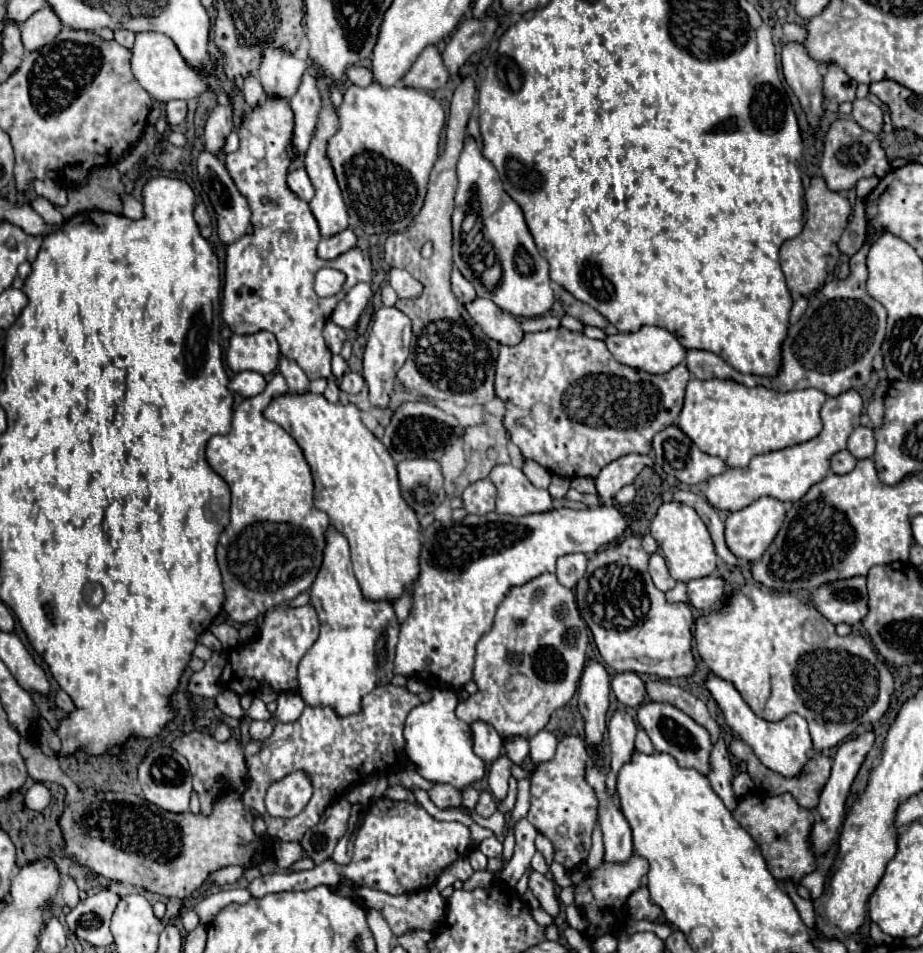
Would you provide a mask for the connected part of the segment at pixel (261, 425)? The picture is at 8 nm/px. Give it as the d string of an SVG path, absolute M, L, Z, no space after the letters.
M278 373L268 383L268 387L252 397L244 399L240 407L234 411L232 431L228 435L214 435L206 445L208 465L230 485L232 489L232 507L230 507L230 525L222 531L216 561L222 573L224 585L224 609L230 615L232 623L248 623L262 617L268 609L292 601L296 595L310 589L314 583L318 569L322 565L324 547L326 547L326 531L330 527L328 515L314 507L312 491L312 473L310 467L298 447L298 443L276 423L264 417L264 409L276 397L276 393L286 393L286 379Z

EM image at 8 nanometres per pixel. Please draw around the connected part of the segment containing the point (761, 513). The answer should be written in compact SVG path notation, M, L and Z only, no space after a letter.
M760 497L752 505L740 509L740 511L734 511L726 517L726 521L724 521L724 525L726 525L726 531L724 531L726 533L726 545L738 559L756 561L764 555L768 545L774 541L782 521L784 521L782 501L772 499L772 497Z

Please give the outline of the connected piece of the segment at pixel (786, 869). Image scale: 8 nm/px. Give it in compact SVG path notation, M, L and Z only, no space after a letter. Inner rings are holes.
M790 793L782 795L748 795L738 801L738 807L732 811L734 819L752 835L752 839L760 845L762 857L768 865L768 871L776 881L792 879L794 883L800 881L806 873L816 869L816 857L808 843L810 827L814 823L812 811L800 807Z

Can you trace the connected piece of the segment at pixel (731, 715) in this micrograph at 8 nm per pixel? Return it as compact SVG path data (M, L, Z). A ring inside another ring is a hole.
M708 673L708 677L702 681L704 689L712 695L712 699L716 701L716 705L722 709L726 725L740 735L740 739L744 743L748 743L756 757L772 771L784 775L784 777L792 777L798 775L804 767L804 763L808 761L808 753L812 749L812 739L808 735L808 725L804 723L804 719L796 713L790 713L788 717L784 717L782 721L770 723L766 719L760 719L758 715L754 715L754 711L746 705L746 701L742 699L742 695L738 693L738 689L734 687L734 683L716 677L714 673Z

